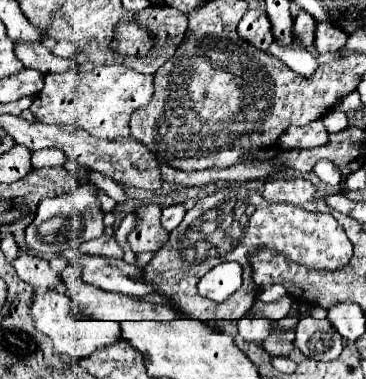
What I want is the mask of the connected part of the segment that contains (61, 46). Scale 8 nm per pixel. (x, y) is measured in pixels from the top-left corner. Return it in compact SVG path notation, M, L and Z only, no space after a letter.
M56 42L54 50L52 50L56 56L60 58L72 58L76 54L76 48L72 46L72 42Z

